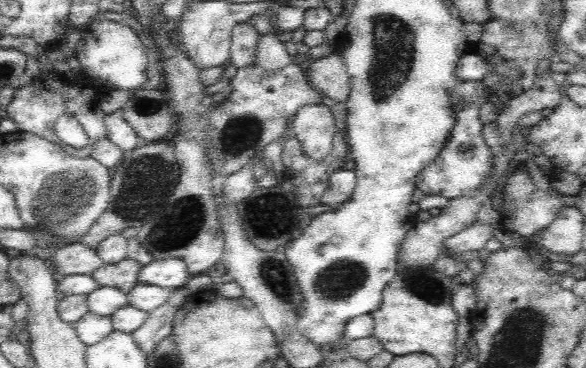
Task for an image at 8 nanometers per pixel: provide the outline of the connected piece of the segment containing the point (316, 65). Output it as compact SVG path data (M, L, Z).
M338 52L315 59L306 69L308 83L323 97L336 102L346 103L350 97L350 76L348 75L344 59Z

